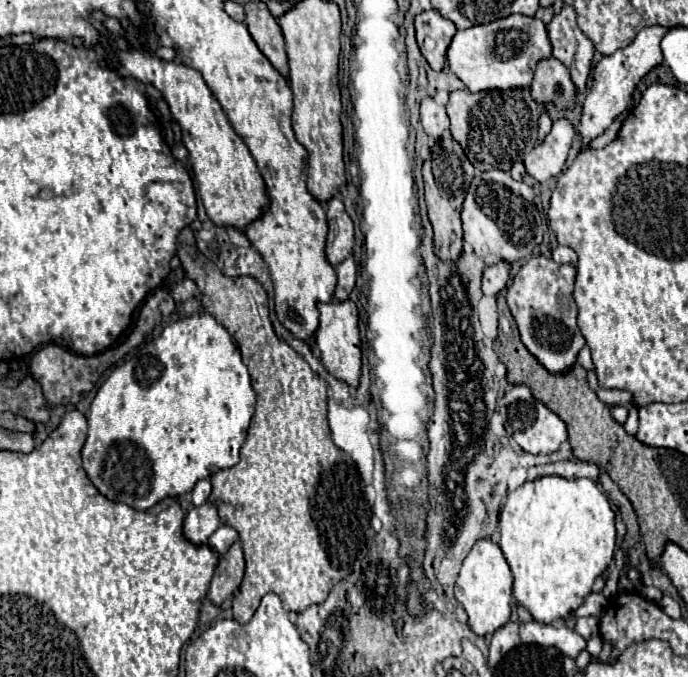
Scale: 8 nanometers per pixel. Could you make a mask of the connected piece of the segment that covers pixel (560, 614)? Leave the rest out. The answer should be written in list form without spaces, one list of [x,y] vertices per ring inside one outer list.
[[[542,476],[524,482],[520,488],[508,492],[500,510],[500,548],[514,576],[514,598],[518,604],[530,610],[536,622],[552,622],[554,618],[566,618],[576,610],[590,594],[594,580],[608,568],[616,548],[616,516],[610,500],[602,492],[600,484],[588,478],[562,478]]]

